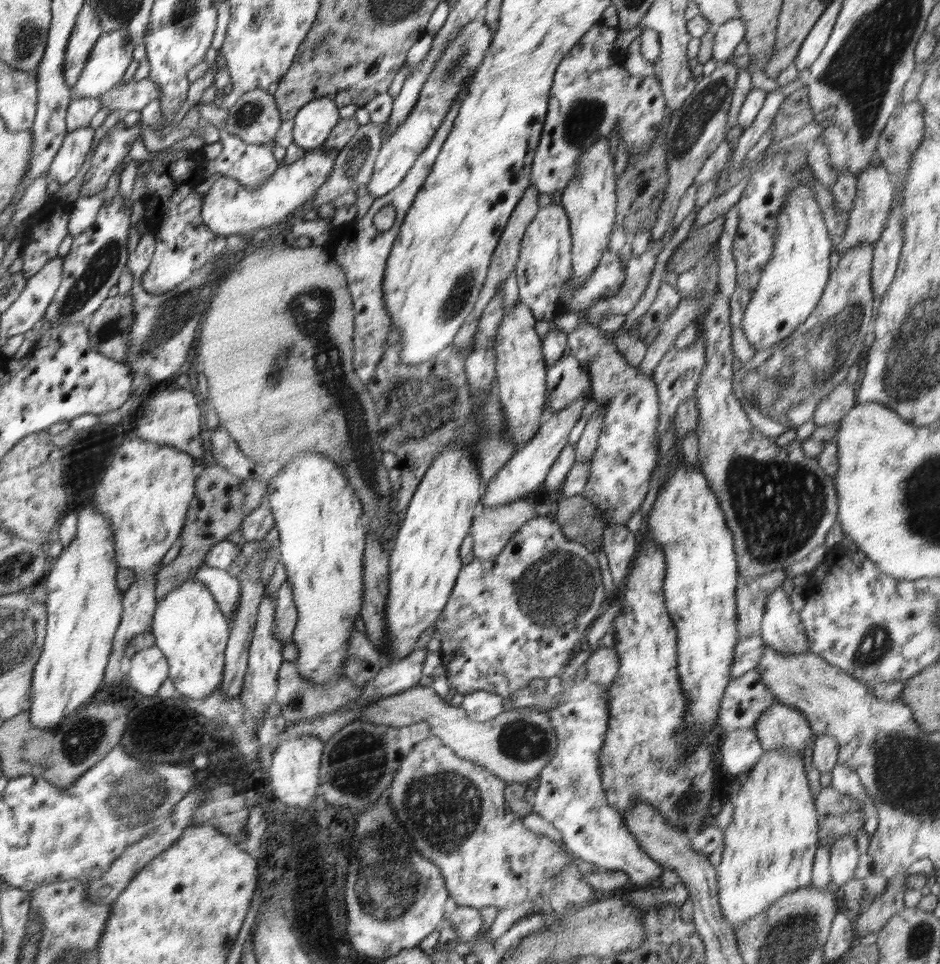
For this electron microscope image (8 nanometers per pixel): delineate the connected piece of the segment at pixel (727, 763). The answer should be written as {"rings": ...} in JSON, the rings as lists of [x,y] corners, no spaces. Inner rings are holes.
{"rings":[[[737,729],[726,735],[721,746],[722,769],[731,779],[756,765],[764,750],[754,729]]]}

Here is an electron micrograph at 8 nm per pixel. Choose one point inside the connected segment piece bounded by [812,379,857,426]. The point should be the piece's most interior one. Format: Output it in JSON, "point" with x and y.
{"point":[832,408]}

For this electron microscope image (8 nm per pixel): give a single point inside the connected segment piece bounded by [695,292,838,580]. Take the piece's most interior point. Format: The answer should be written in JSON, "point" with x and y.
{"point":[779,504]}

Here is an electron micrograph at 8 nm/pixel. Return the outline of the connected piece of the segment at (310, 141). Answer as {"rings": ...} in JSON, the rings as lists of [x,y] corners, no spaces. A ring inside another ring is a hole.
{"rings":[[[312,100],[294,116],[293,143],[306,150],[323,146],[340,120],[339,109],[332,100]]]}

